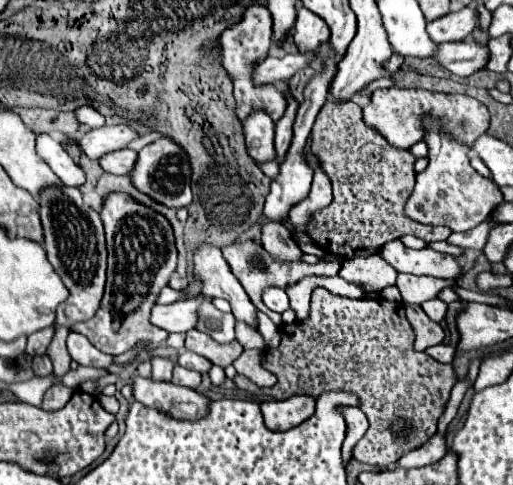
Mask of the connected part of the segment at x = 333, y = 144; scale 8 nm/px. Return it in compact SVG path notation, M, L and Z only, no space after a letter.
M328 99L314 121L312 135L310 149L318 157L320 167L328 173L334 191L332 203L314 211L306 227L312 243L351 259L378 254L384 243L408 233L428 243L446 241L450 237L448 227L428 227L404 215L404 203L408 195L412 195L416 179L416 157L410 151L392 147L374 127L366 125L362 109L356 103L334 103Z

